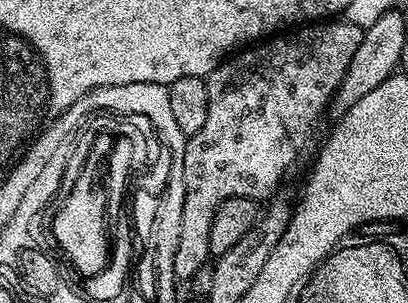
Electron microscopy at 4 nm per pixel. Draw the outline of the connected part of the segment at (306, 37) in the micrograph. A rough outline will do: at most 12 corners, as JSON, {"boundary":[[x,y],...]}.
{"boundary":[[311,22],[228,55],[185,146],[183,282],[230,196],[276,195],[363,29]]}

